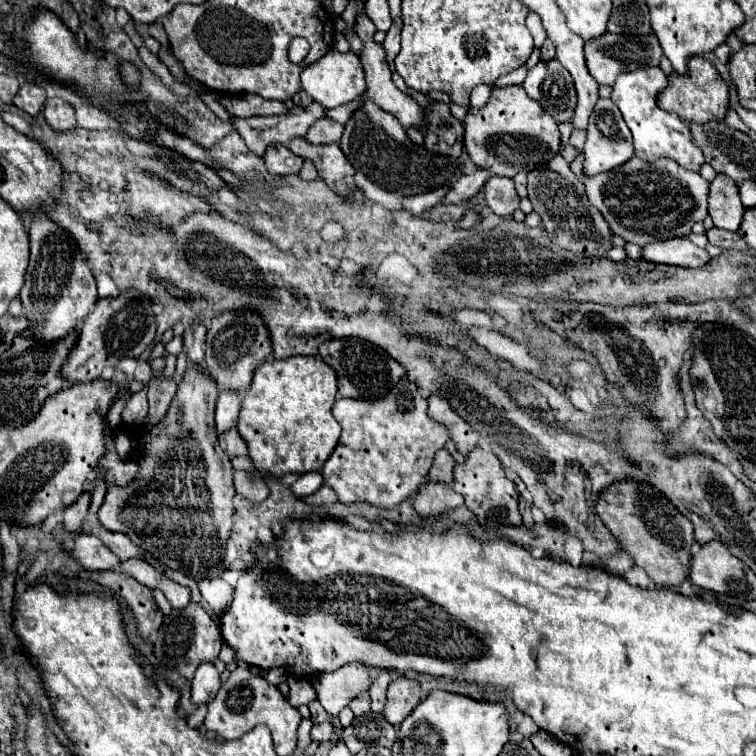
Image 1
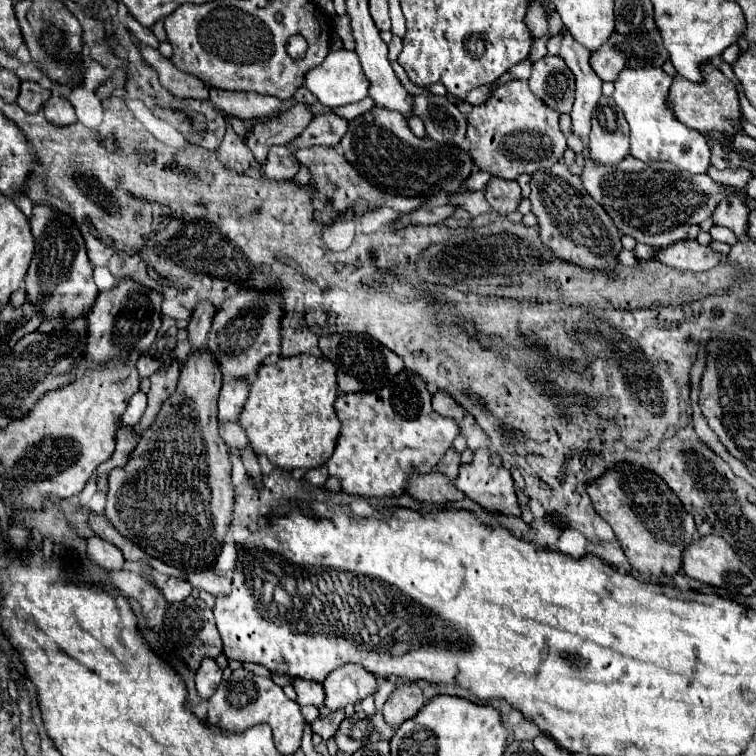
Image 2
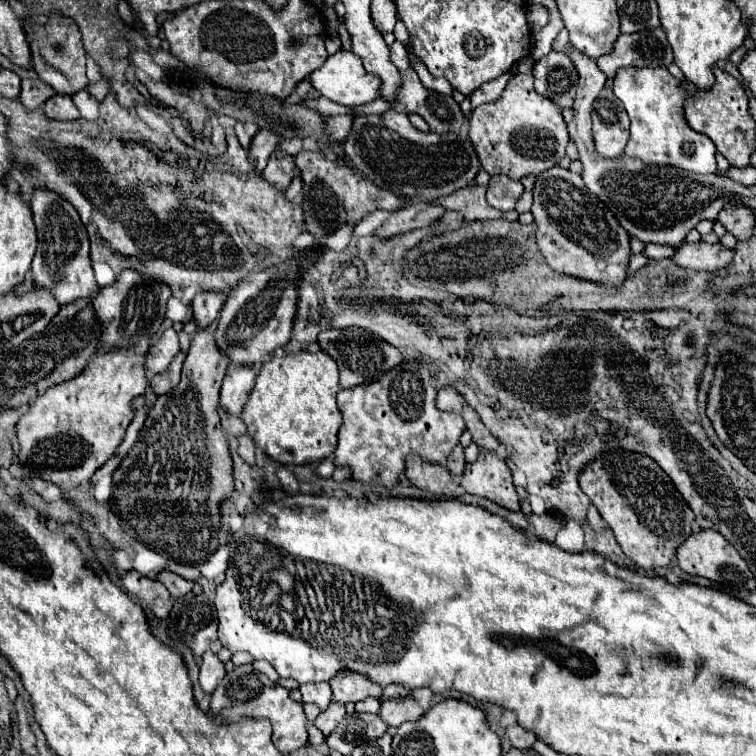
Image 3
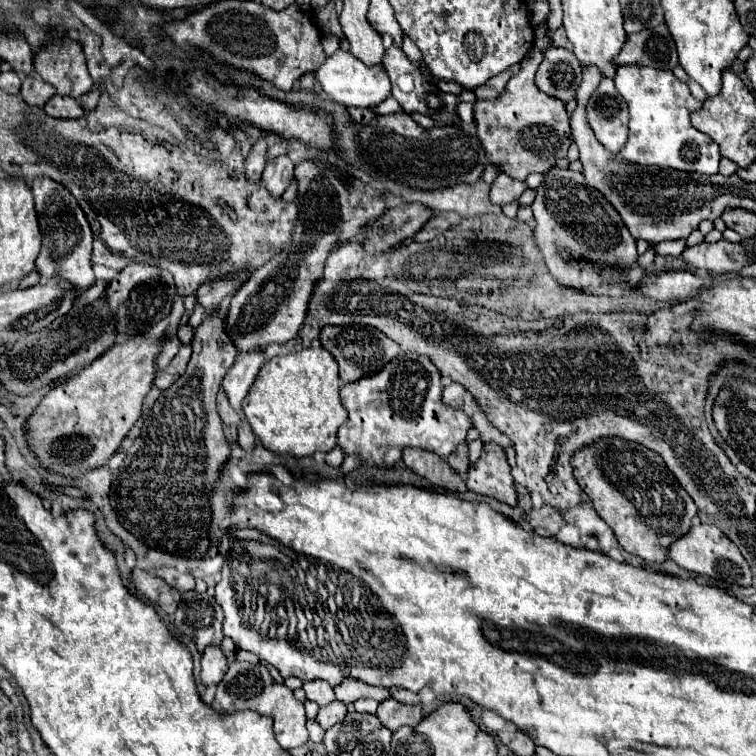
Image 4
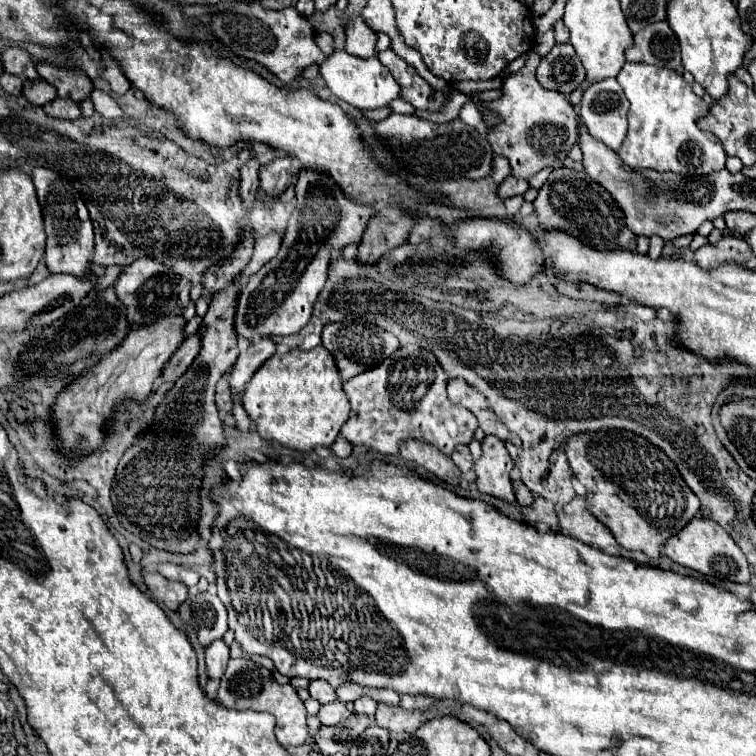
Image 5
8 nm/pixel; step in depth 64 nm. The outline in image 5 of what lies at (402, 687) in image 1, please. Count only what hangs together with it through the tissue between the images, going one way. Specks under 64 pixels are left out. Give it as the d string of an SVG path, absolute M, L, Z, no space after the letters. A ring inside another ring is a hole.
M378 704L376 708L376 724L386 728L390 734L400 732L414 732L424 724L424 714L414 710L404 710L400 706L384 706Z

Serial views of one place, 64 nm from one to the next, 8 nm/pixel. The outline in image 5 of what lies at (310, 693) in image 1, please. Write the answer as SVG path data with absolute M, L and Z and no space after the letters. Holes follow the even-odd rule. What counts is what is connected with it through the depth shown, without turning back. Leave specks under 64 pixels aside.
M312 680L310 686L308 686L308 692L320 704L330 704L330 702L336 700L336 692L334 692L334 688L326 680Z

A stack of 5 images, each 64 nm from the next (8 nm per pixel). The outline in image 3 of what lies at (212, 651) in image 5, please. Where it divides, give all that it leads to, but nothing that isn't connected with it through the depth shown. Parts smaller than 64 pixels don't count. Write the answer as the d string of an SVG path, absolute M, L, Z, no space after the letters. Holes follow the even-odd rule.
M204 652L200 662L200 686L206 694L212 694L218 682L224 678L226 670L222 660L214 652Z

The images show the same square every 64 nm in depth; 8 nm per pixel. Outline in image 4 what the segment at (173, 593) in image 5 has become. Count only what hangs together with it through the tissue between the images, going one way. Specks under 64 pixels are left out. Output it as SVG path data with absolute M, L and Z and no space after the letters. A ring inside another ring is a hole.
M134 568L132 582L136 584L136 590L140 594L144 594L150 602L164 606L166 608L166 614L172 616L176 612L176 606L182 600L182 592L178 592L176 588L172 588L170 584L166 584L162 578L158 578L152 572Z

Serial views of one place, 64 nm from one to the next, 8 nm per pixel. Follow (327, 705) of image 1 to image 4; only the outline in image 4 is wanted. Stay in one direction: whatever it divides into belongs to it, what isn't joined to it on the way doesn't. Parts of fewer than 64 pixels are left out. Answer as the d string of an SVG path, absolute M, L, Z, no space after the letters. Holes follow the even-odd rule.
M348 678L346 682L342 682L340 686L336 686L334 692L336 692L336 698L338 698L340 702L344 702L344 704L356 702L358 698L374 698L374 700L378 700L378 702L390 698L390 690L366 686L364 682L354 682L354 680L350 680L350 678Z

